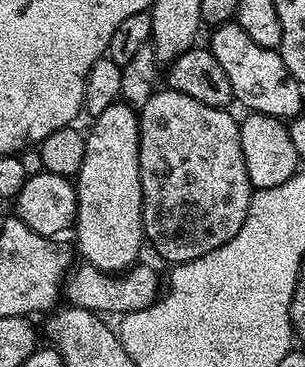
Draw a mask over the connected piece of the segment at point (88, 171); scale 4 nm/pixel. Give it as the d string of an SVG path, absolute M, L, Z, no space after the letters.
M118 100L99 112L93 119L93 127L85 134L83 168L79 168L77 188L77 246L88 265L107 274L119 274L138 261L141 242L146 241L145 228L141 224L141 177L139 176L139 136L141 120L138 111L124 100Z

